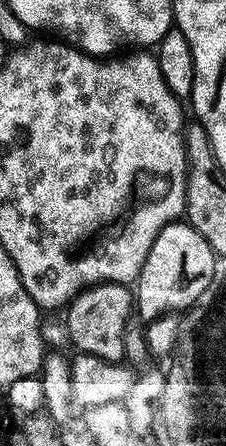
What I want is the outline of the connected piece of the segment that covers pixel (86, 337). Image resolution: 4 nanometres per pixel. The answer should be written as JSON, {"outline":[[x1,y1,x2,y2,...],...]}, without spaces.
{"outline":[[92,284,89,288,83,288,67,305,65,315,68,341,72,345,75,343,80,353,112,362,124,359,127,322,133,316,133,292,128,285]]}

